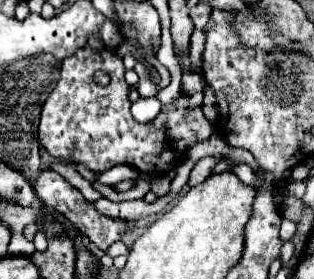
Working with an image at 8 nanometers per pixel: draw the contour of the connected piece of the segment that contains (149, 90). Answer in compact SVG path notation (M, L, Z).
M140 61L140 63L136 63L136 67L134 67L134 71L140 75L140 81L138 81L136 89L140 91L140 97L154 97L154 95L158 93L158 85L152 83L150 73L148 73L148 69L144 67L144 63L146 63L146 61Z

